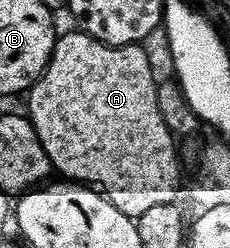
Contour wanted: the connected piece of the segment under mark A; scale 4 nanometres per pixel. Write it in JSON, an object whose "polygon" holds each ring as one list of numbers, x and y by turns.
{"polygon":[[80,31,63,35,53,42,53,54,49,56,49,62,45,70,41,72,41,77,35,82,32,89,27,93,27,116,31,124,35,127,35,135,39,135,39,143,43,151,49,156,49,164,54,170,62,173,62,178,73,183,84,183,90,187,96,187,104,193,105,198,119,211,123,211,127,216,136,219,143,215,143,211,155,207,155,203,171,203,177,201,177,149,175,138,170,133,167,123,163,123,163,115,159,115,159,103,157,102,157,81,153,77,153,69,149,66,149,57,141,50,140,44,135,45,108,45,99,39,95,39,89,33]]}

